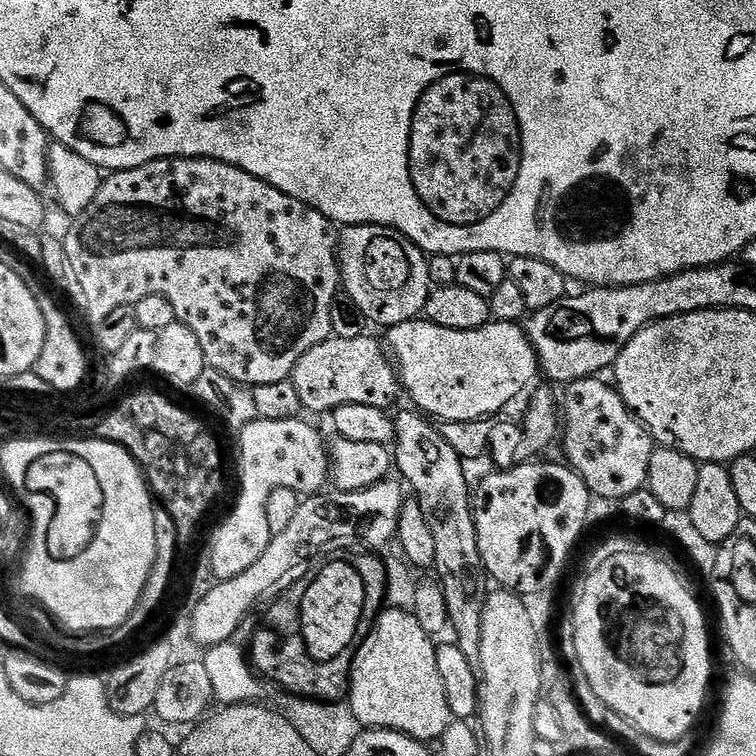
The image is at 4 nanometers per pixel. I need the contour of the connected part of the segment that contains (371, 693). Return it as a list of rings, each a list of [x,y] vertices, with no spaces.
[[[389,607],[376,617],[376,625],[355,649],[346,697],[354,718],[365,729],[385,728],[421,742],[439,741],[453,718],[446,702],[446,686],[438,675],[437,645],[432,642],[433,637],[422,630],[411,611]]]

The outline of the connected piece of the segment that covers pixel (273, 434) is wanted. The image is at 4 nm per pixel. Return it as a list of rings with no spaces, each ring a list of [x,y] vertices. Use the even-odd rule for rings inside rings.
[[[304,418],[294,420],[262,420],[250,422],[244,428],[239,429],[240,436],[240,497],[232,508],[232,513],[217,526],[208,540],[206,555],[213,568],[213,574],[217,581],[238,578],[250,570],[262,558],[266,546],[270,546],[273,535],[270,530],[270,522],[266,522],[266,506],[270,502],[270,494],[279,488],[289,488],[298,494],[323,493],[330,484],[330,448],[324,444],[324,436],[312,424],[307,424]]]

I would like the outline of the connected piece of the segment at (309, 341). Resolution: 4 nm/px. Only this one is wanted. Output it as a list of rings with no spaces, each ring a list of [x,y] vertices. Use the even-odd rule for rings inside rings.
[[[175,156],[172,160],[155,160],[146,166],[111,173],[103,181],[94,202],[91,202],[82,214],[75,216],[70,224],[72,225],[69,226],[68,233],[63,233],[62,236],[67,271],[72,280],[76,279],[76,288],[84,299],[84,312],[92,319],[93,325],[100,324],[102,318],[107,318],[113,310],[118,310],[118,306],[132,306],[142,302],[142,298],[150,298],[150,294],[162,294],[162,298],[169,299],[170,306],[174,306],[177,321],[190,326],[198,342],[202,342],[205,365],[214,371],[220,371],[226,378],[247,386],[289,379],[294,366],[298,366],[298,358],[302,358],[306,350],[318,346],[332,336],[330,306],[342,288],[337,225],[306,202],[298,202],[298,198],[282,194],[282,190],[270,186],[262,178],[254,178],[254,174],[238,170],[238,166],[217,160]]]

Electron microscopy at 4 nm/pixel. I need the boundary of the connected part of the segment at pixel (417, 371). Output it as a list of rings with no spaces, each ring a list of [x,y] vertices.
[[[417,318],[395,324],[393,328],[387,329],[386,335],[386,344],[394,357],[406,396],[417,404],[413,405],[421,413],[440,422],[470,422],[492,418],[495,412],[502,411],[511,400],[518,399],[524,391],[527,393],[533,387],[532,379],[541,371],[540,359],[536,356],[528,333],[520,324],[493,322],[478,330],[446,330],[446,326]]]

